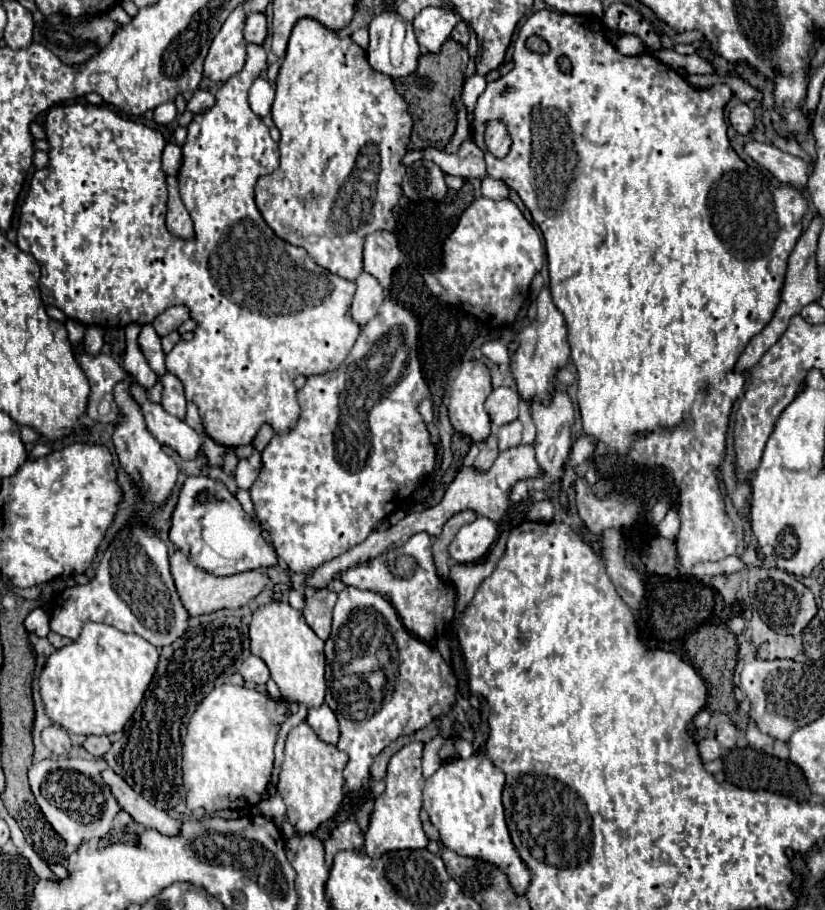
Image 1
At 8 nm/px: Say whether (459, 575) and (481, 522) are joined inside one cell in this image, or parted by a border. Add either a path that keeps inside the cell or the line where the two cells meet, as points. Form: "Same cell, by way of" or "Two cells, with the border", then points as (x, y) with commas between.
Two cells, with the border (452, 563), (458, 562), (464, 565), (471, 565), (484, 561), (492, 547), (496, 544), (501, 529)

